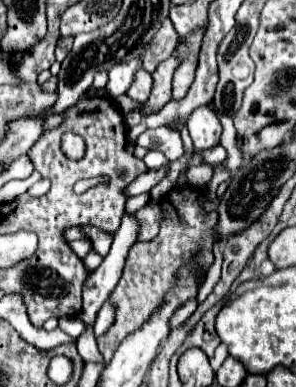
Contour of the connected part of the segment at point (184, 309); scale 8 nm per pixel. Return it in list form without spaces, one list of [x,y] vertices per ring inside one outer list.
[[[188,299],[186,303],[182,303],[176,311],[174,311],[174,315],[170,317],[170,329],[174,329],[174,327],[178,327],[178,325],[182,325],[192,313],[194,313],[194,309],[198,307],[198,301],[196,299]]]

